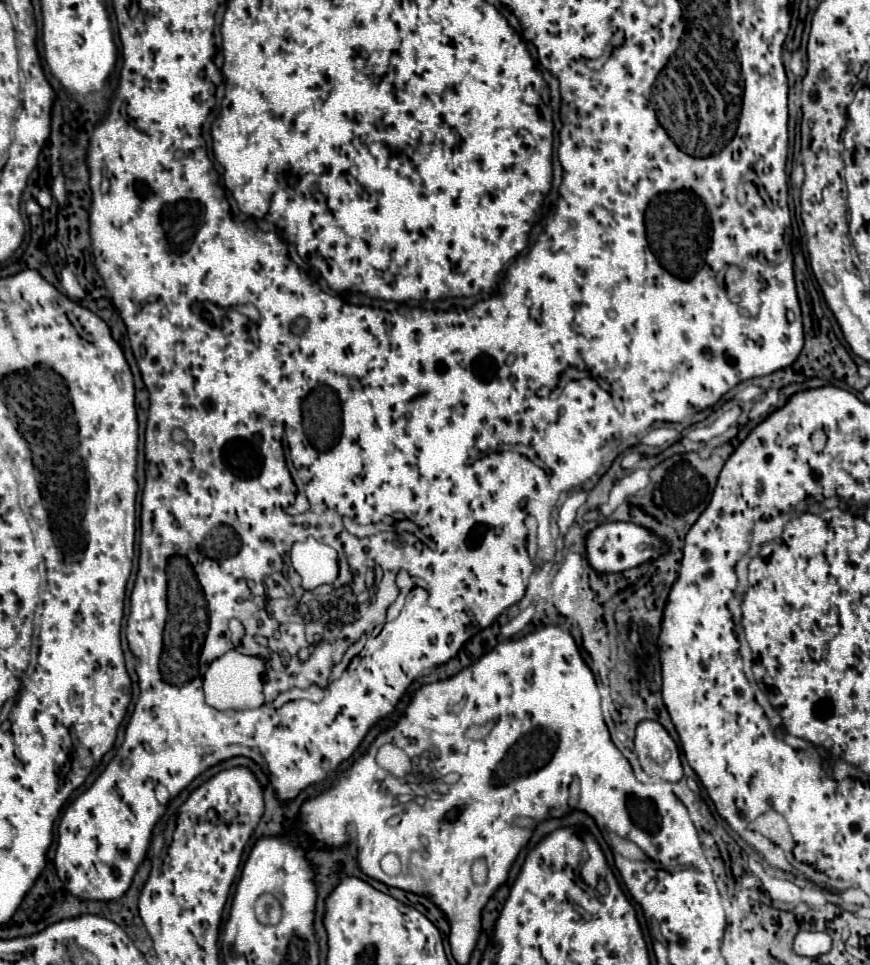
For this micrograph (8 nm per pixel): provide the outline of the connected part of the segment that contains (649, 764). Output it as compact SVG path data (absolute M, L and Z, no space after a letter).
M644 720L638 724L634 752L646 774L658 776L666 782L678 782L682 778L678 746L658 722Z

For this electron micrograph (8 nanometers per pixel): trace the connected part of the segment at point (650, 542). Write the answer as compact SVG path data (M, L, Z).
M604 522L586 534L586 560L596 572L624 572L646 560L658 558L666 550L668 546L664 540L632 522Z

